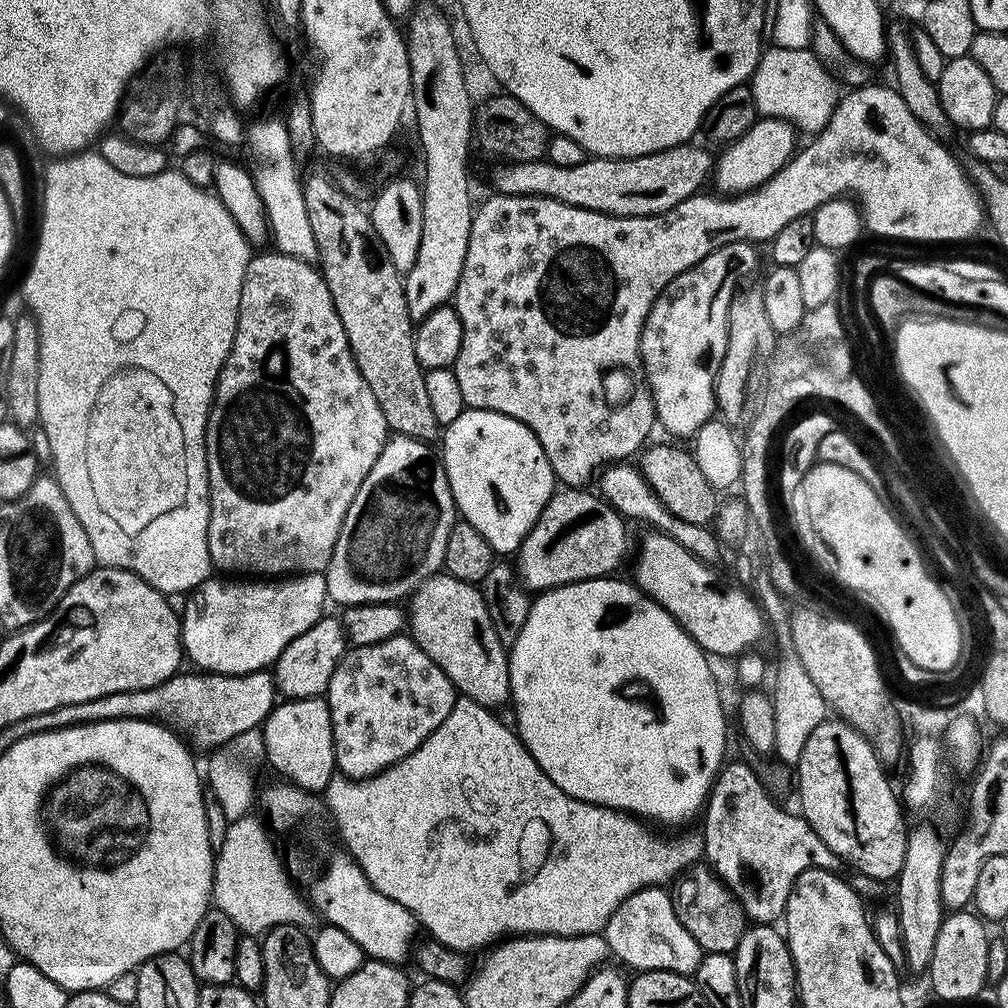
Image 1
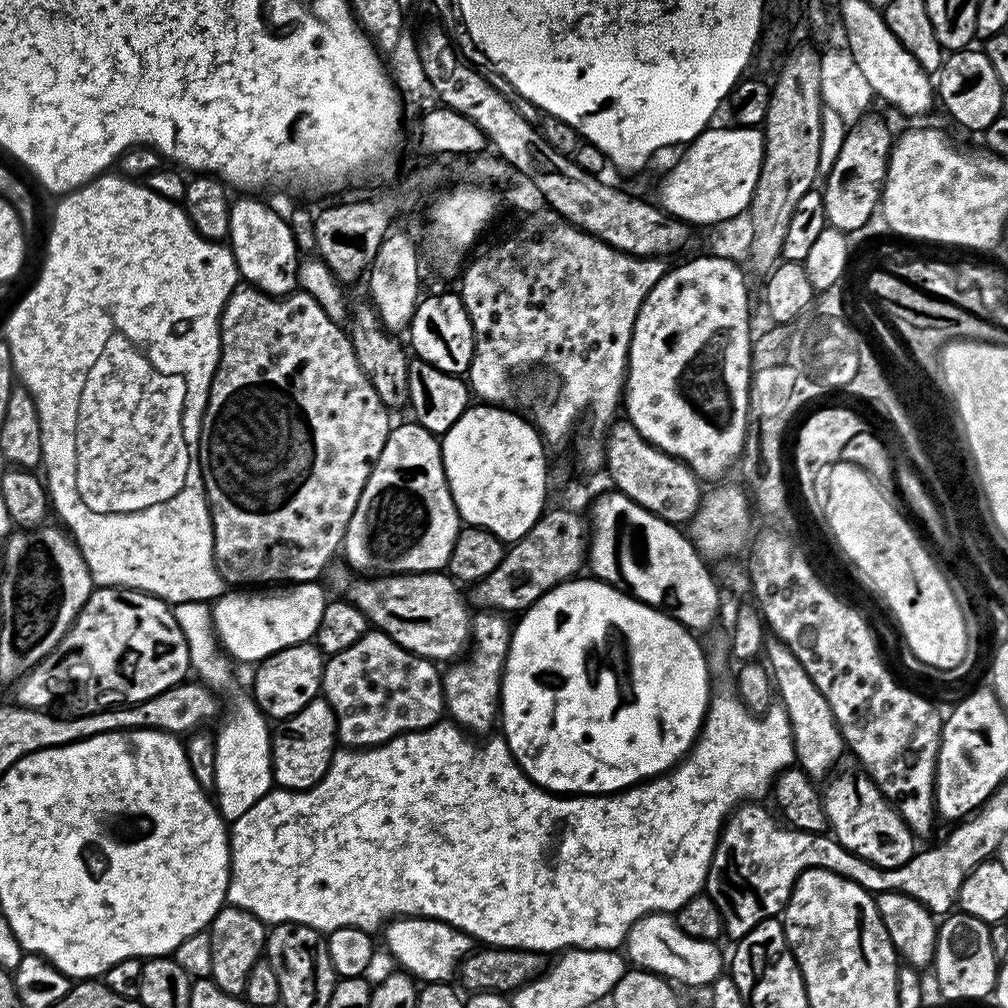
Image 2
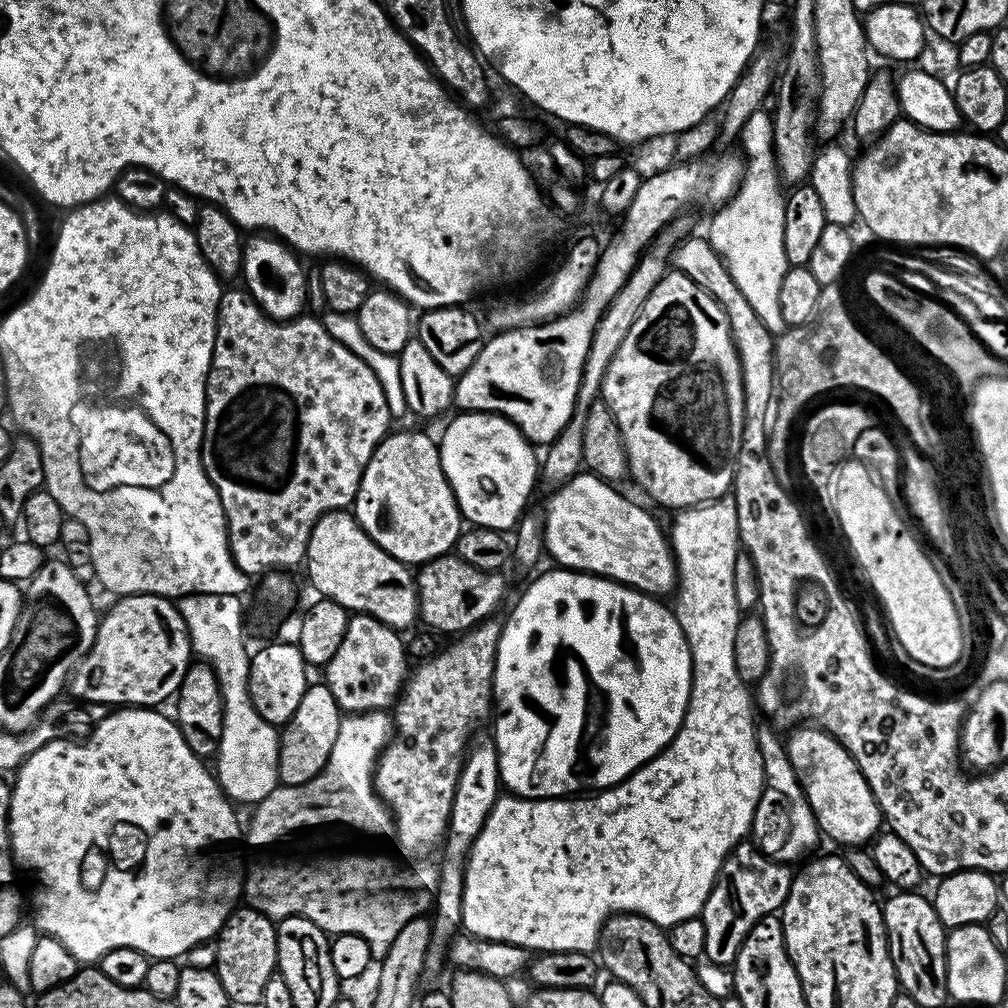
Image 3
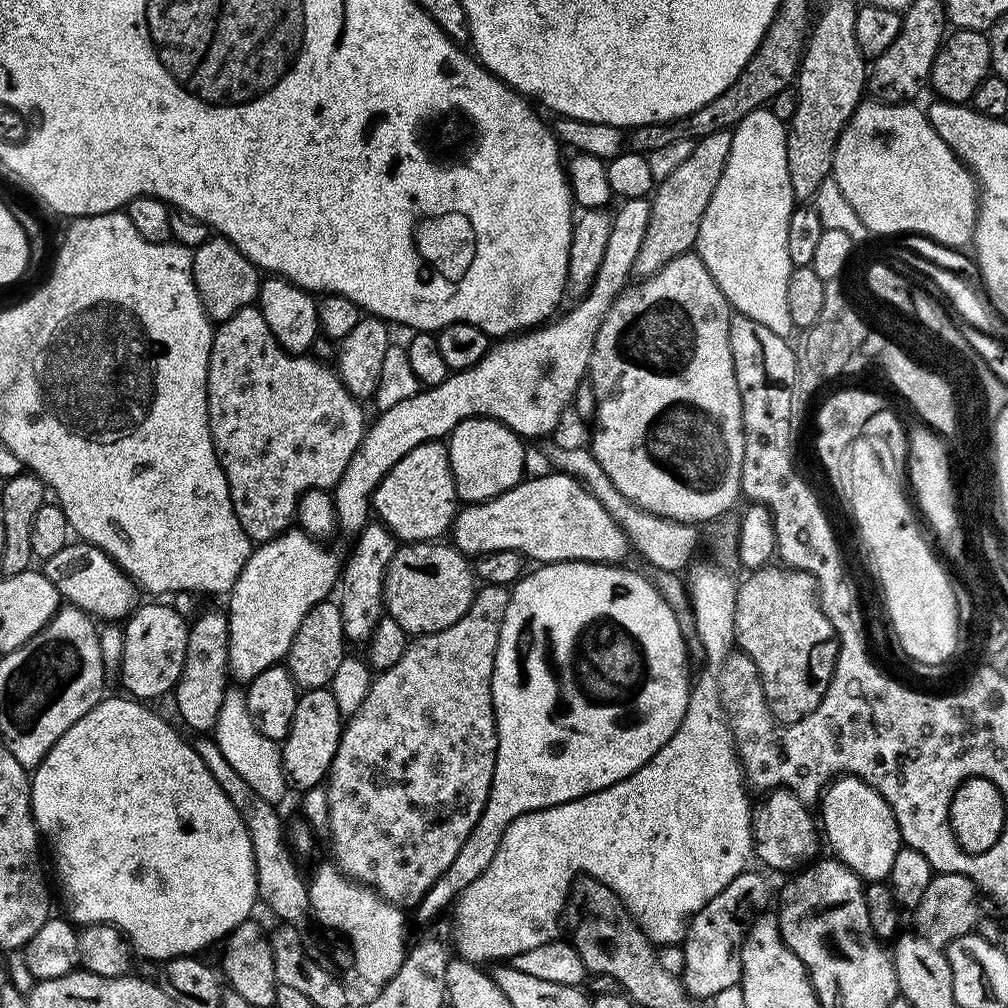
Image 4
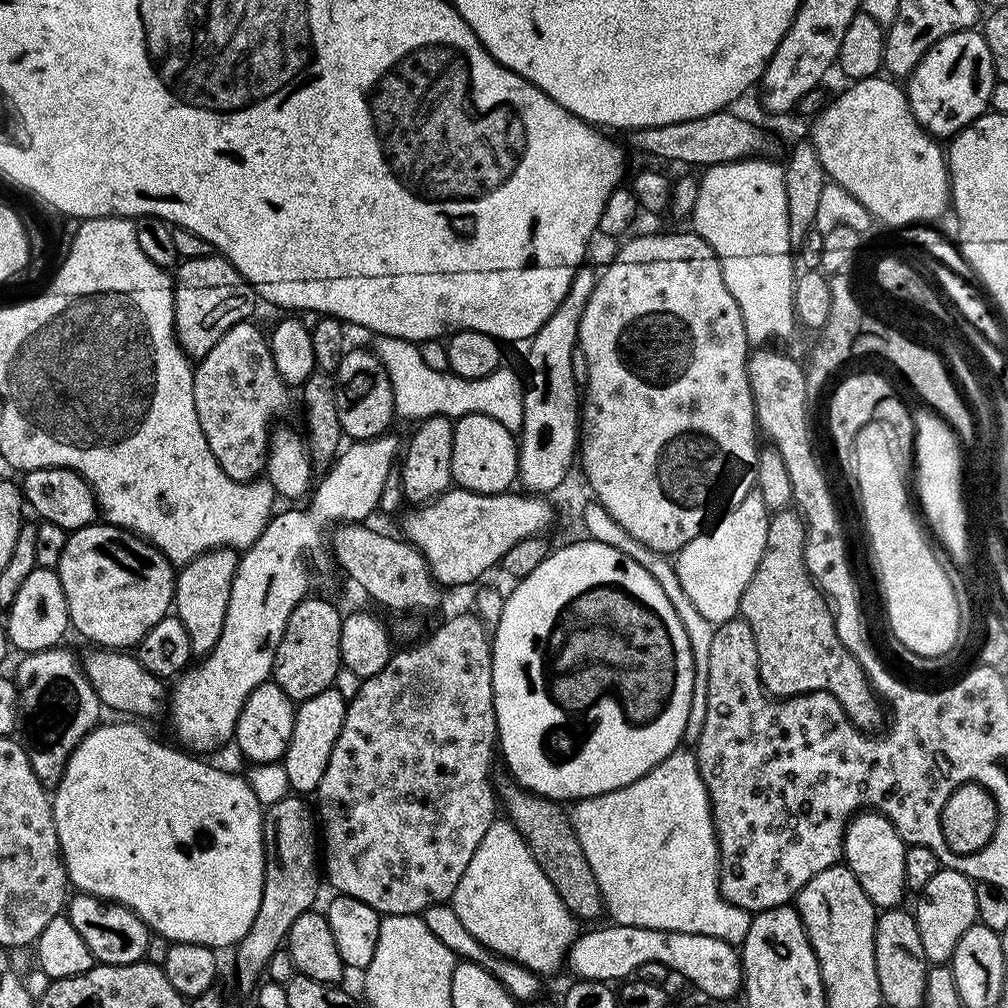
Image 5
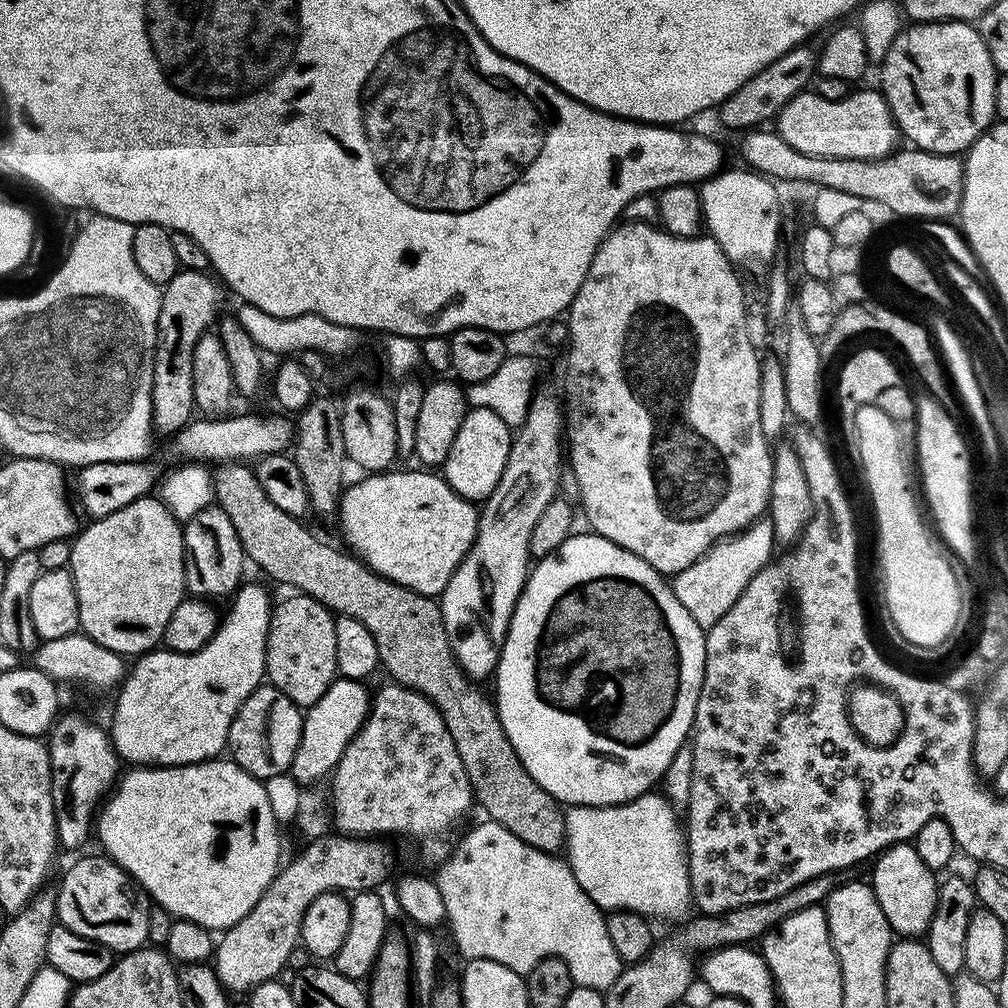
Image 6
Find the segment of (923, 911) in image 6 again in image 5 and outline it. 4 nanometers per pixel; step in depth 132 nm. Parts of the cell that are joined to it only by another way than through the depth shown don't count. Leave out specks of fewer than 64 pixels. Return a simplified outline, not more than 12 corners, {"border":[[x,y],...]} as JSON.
{"border":[[875,810],[844,829],[843,863],[877,909],[904,892],[906,847]]}

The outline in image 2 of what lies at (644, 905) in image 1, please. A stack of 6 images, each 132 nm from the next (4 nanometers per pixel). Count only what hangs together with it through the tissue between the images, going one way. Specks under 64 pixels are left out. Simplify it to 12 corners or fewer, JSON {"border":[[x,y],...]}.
{"border":[[669,915],[632,924],[624,954],[675,983],[707,987],[724,970],[713,941]]}

